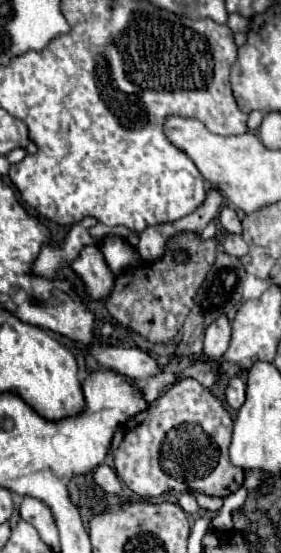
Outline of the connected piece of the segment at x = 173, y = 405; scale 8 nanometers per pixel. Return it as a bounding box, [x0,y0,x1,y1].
[111,378,245,498]

